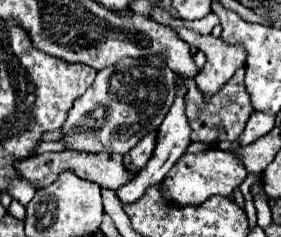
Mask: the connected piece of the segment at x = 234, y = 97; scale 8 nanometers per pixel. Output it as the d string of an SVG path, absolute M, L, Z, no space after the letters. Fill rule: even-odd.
M240 67L234 77L224 85L224 95L228 99L212 99L206 101L204 96L196 86L193 78L186 80L188 93L186 94L186 115L190 117L192 125L192 141L202 141L202 143L220 143L220 141L234 141L240 137L240 133L246 127L246 121L252 113L250 101L240 99L244 95L244 67Z

